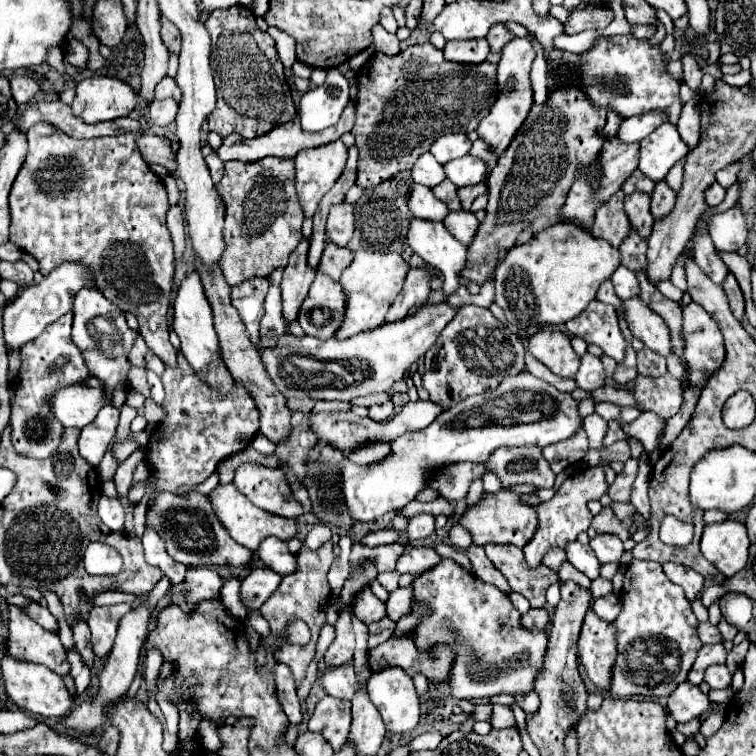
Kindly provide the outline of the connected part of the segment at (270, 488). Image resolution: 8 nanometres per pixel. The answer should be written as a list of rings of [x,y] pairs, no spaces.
[[[243,464],[237,468],[233,482],[257,508],[265,512],[283,518],[297,518],[305,514],[303,504],[293,496],[289,482],[279,468]]]

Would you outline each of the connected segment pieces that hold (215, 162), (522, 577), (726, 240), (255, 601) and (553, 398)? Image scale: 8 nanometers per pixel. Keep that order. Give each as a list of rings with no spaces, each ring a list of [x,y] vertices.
[[[213,152],[213,154],[209,154],[209,156],[205,158],[205,162],[207,162],[207,166],[209,166],[209,172],[211,172],[213,182],[219,184],[221,178],[223,178],[223,160]]]
[[[485,544],[487,558],[503,572],[513,592],[523,594],[531,608],[543,608],[545,606],[545,592],[551,584],[559,582],[559,576],[545,568],[525,568],[523,550],[513,544]]]
[[[739,208],[717,214],[709,222],[709,234],[717,250],[737,252],[747,240],[747,222]]]
[[[253,568],[251,574],[241,582],[241,602],[247,610],[259,610],[261,604],[277,590],[281,576],[271,568]]]
[[[521,372],[517,376],[505,376],[505,380],[499,384],[499,392],[485,392],[481,396],[471,396],[471,398],[463,400],[461,404],[455,404],[449,410],[445,410],[425,430],[405,432],[403,436],[399,436],[393,442],[391,456],[387,456],[383,462],[377,462],[371,466],[357,466],[357,464],[351,464],[349,460],[345,460],[343,476],[341,476],[345,504],[349,506],[353,520],[375,522],[377,518],[381,518],[387,512],[405,508],[419,490],[427,488],[427,478],[431,476],[431,472],[435,468],[441,468],[451,462],[461,462],[461,460],[481,462],[481,460],[487,460],[487,456],[491,456],[491,452],[495,452],[501,446],[537,444],[539,448],[543,448],[547,444],[555,444],[555,442],[573,438],[577,434],[577,430],[583,426],[583,416],[579,414],[577,406],[579,406],[579,402],[571,394],[559,392],[555,386],[531,376],[529,372]]]

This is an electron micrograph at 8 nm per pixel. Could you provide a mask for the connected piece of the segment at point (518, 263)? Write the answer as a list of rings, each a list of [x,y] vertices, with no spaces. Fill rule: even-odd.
[[[555,224],[553,228],[545,228],[531,236],[531,240],[513,246],[503,262],[497,266],[495,302],[505,310],[505,316],[517,328],[541,328],[545,324],[565,324],[567,320],[579,316],[587,304],[595,298],[599,286],[611,278],[611,274],[619,268],[621,254],[609,242],[591,236],[589,230],[579,228],[575,224]]]

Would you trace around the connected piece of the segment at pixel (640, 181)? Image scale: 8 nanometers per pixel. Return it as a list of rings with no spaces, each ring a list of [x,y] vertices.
[[[635,170],[635,172],[627,178],[627,182],[623,184],[623,192],[625,192],[627,196],[633,194],[633,192],[645,192],[645,194],[651,194],[653,188],[655,188],[655,182],[649,180],[641,170]]]

